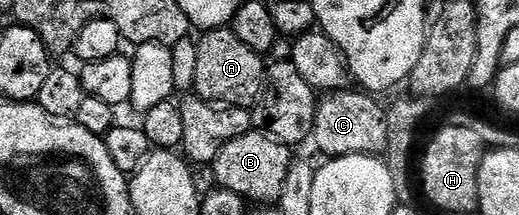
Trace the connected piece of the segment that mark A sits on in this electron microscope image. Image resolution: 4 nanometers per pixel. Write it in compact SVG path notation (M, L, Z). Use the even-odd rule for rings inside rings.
M228 27L206 31L197 44L199 63L195 65L193 88L202 100L218 106L252 109L262 99L263 85L267 80L267 64L262 53L243 46Z

